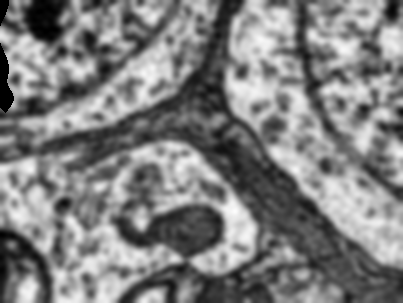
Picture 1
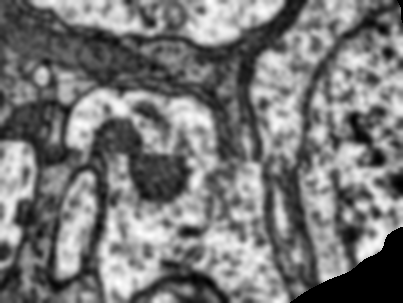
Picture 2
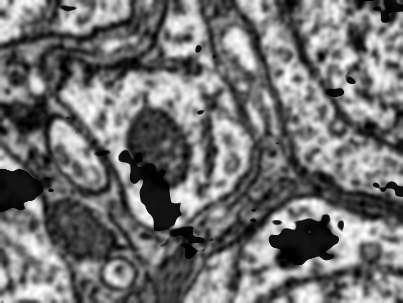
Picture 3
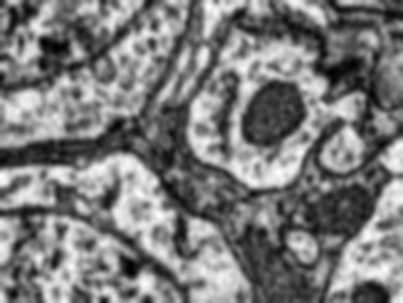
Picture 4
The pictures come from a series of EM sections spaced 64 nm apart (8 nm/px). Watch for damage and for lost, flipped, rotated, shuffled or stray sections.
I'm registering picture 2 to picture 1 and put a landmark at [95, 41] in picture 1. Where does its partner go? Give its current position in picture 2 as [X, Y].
[329, 152]

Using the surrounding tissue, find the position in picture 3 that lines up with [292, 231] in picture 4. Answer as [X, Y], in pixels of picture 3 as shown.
[135, 263]

